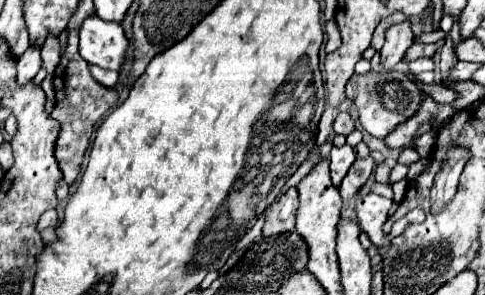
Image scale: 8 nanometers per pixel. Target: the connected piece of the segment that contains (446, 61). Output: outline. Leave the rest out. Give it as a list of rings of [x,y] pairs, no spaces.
[[[447,35],[447,37],[445,37],[445,45],[442,47],[440,54],[440,75],[442,81],[449,81],[449,69],[458,61],[454,49],[454,43],[450,36]]]

